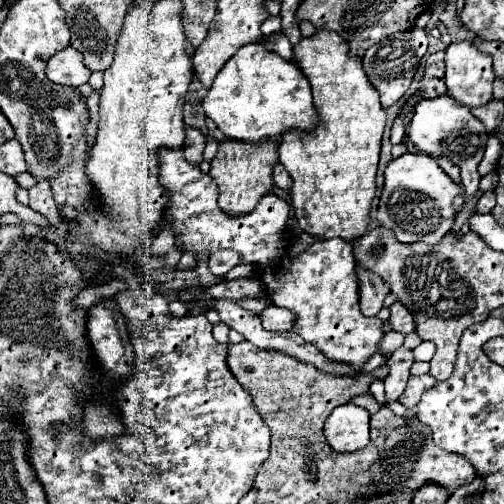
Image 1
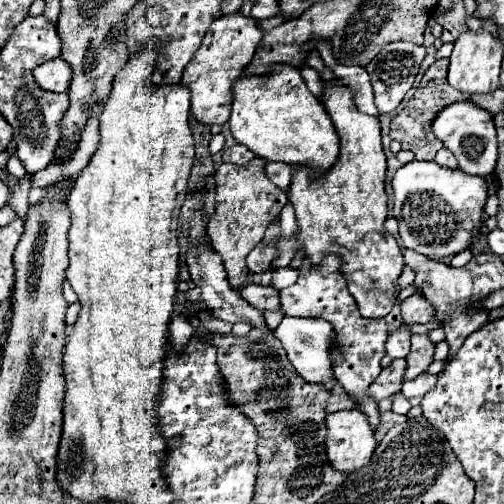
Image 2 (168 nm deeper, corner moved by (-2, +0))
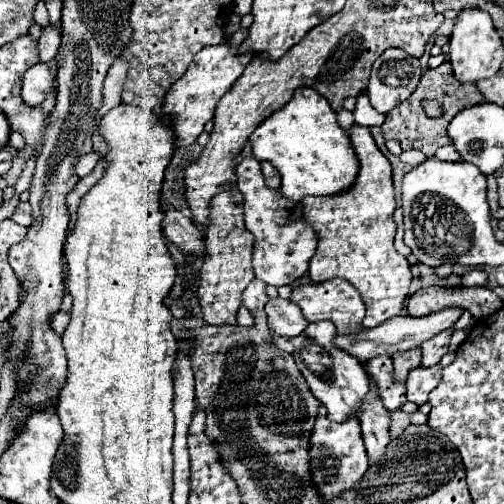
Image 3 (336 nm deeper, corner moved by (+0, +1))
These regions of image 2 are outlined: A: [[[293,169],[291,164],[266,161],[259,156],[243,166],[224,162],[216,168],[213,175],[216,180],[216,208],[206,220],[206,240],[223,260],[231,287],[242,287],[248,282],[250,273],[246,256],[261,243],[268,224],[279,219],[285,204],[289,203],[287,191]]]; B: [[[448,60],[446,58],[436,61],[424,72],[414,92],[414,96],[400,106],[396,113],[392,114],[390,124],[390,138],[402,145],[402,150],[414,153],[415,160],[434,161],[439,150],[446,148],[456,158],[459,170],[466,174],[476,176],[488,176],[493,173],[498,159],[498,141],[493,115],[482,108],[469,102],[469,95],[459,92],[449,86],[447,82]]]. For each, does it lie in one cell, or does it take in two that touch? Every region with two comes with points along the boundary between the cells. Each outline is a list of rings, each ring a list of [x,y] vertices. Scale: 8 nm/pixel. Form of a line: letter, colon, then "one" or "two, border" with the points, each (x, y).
A: two, border (266, 161), (264, 165), (265, 174), (277, 187), (286, 191)
B: two, border (468, 101), (460, 100), (445, 105), (435, 114), (431, 121), (430, 131), (443, 146)

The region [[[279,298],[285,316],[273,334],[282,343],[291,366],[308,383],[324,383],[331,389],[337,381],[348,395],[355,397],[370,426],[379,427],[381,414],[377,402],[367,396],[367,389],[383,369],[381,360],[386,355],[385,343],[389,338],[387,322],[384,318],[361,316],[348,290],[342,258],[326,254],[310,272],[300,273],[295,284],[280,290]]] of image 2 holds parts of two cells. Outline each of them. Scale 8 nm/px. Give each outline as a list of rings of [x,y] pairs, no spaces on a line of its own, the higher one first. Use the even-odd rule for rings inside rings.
[[[326,254],[310,272],[300,273],[295,284],[280,290],[279,298],[285,316],[320,318],[332,326],[329,352],[335,381],[341,384],[348,395],[355,397],[360,411],[368,416],[370,426],[373,429],[379,427],[381,414],[377,402],[367,396],[367,389],[383,369],[381,360],[386,355],[385,343],[389,338],[387,322],[384,318],[369,319],[361,316],[357,302],[348,290],[342,258],[337,254]]]
[[[284,316],[278,327],[273,330],[276,339],[280,340],[291,366],[295,368],[299,376],[303,376],[308,383],[324,383],[328,389],[335,384],[335,377],[331,367],[331,339],[333,337],[332,326],[327,320],[299,316]]]

